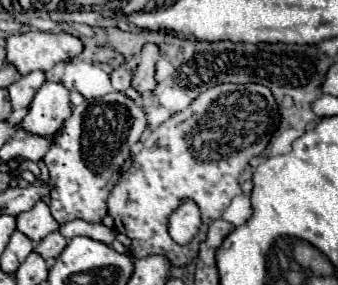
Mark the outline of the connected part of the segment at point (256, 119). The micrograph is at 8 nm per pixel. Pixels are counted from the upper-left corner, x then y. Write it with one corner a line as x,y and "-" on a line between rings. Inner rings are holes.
220,84
206,92
202,92
186,110
170,116
162,122
150,136
144,140
144,148
140,154
134,156
132,166
122,174
118,184
112,188
108,196
108,214
114,218
114,230
126,234
130,238
130,254
134,258
146,258
152,254
164,256
170,260
172,266
180,268
190,264
198,256
198,244
206,238
208,226
222,218
222,212
228,208
234,196
240,194
240,186
236,178
248,166
248,160
258,156
272,132
278,128
280,116
276,102
266,86
260,84
-
184,200
192,200
202,212
202,226
194,240
186,246
176,244
168,234
168,218

